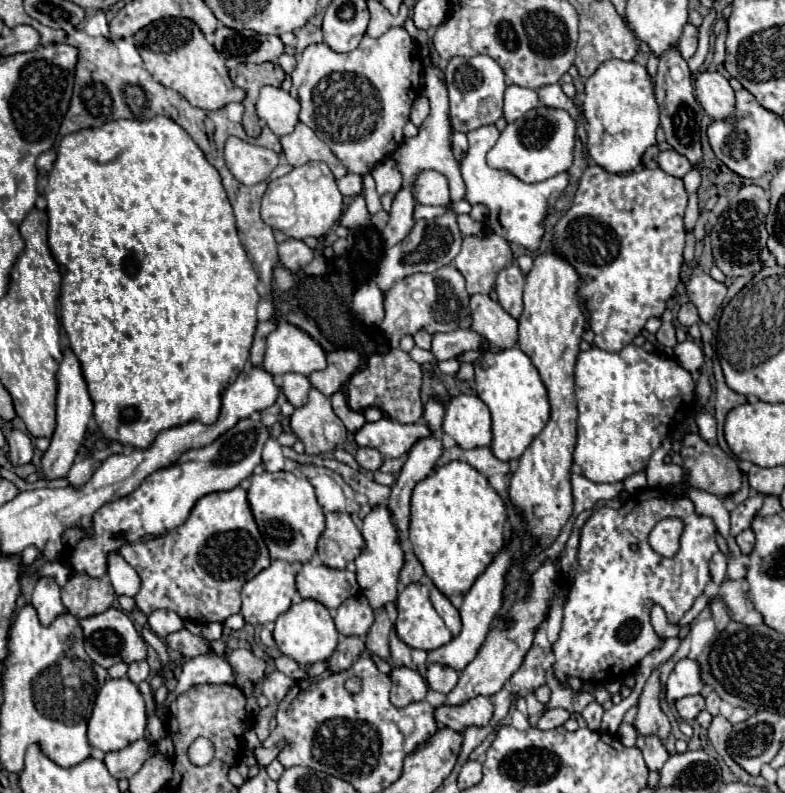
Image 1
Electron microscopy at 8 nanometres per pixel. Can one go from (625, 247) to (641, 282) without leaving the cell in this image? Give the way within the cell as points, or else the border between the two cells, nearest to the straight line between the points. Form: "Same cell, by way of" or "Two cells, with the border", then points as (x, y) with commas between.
Same cell, by way of (637, 278)

